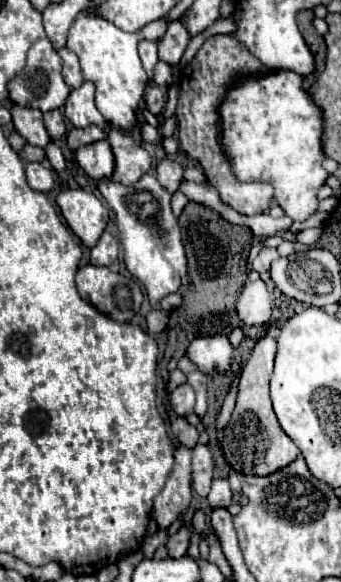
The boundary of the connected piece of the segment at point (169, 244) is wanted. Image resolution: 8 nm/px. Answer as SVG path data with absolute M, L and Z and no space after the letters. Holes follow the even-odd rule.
M144 175L138 183L134 185L120 185L114 183L110 179L102 181L98 185L102 197L108 201L108 205L112 207L112 211L116 213L116 225L120 231L120 241L124 247L124 263L126 269L142 281L142 285L146 287L148 299L152 305L158 305L166 295L176 293L180 289L180 281L182 277L188 275L188 267L186 267L186 253L182 247L182 239L180 239L180 227L178 227L178 219L172 213L170 201L172 195L158 183L156 177L152 175ZM148 191L160 205L160 215L148 223L138 221L138 209L140 205L134 201L136 193Z

